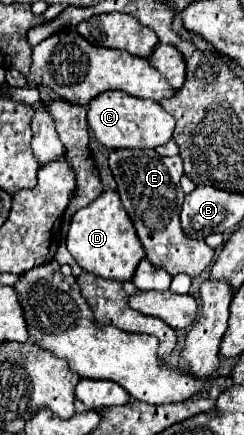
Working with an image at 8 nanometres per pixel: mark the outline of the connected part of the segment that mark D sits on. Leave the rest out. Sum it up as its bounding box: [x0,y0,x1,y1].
[67,191,145,281]

